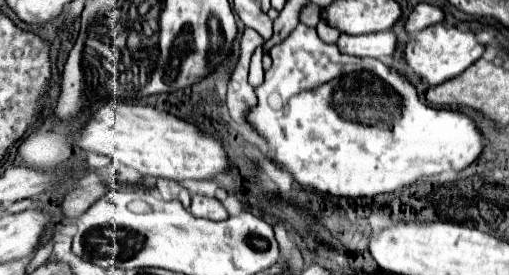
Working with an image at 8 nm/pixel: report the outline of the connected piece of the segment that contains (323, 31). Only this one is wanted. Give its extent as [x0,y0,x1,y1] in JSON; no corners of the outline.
[316,21,338,43]

